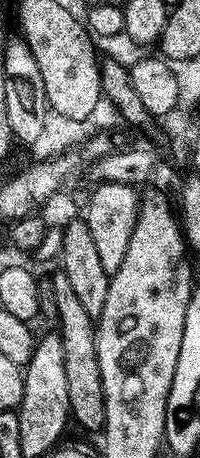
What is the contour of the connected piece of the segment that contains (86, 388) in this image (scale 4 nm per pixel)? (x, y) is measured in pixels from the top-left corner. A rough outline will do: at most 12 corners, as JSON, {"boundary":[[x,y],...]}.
{"boundary":[[63,273],[51,276],[71,418],[106,421],[96,328]]}

